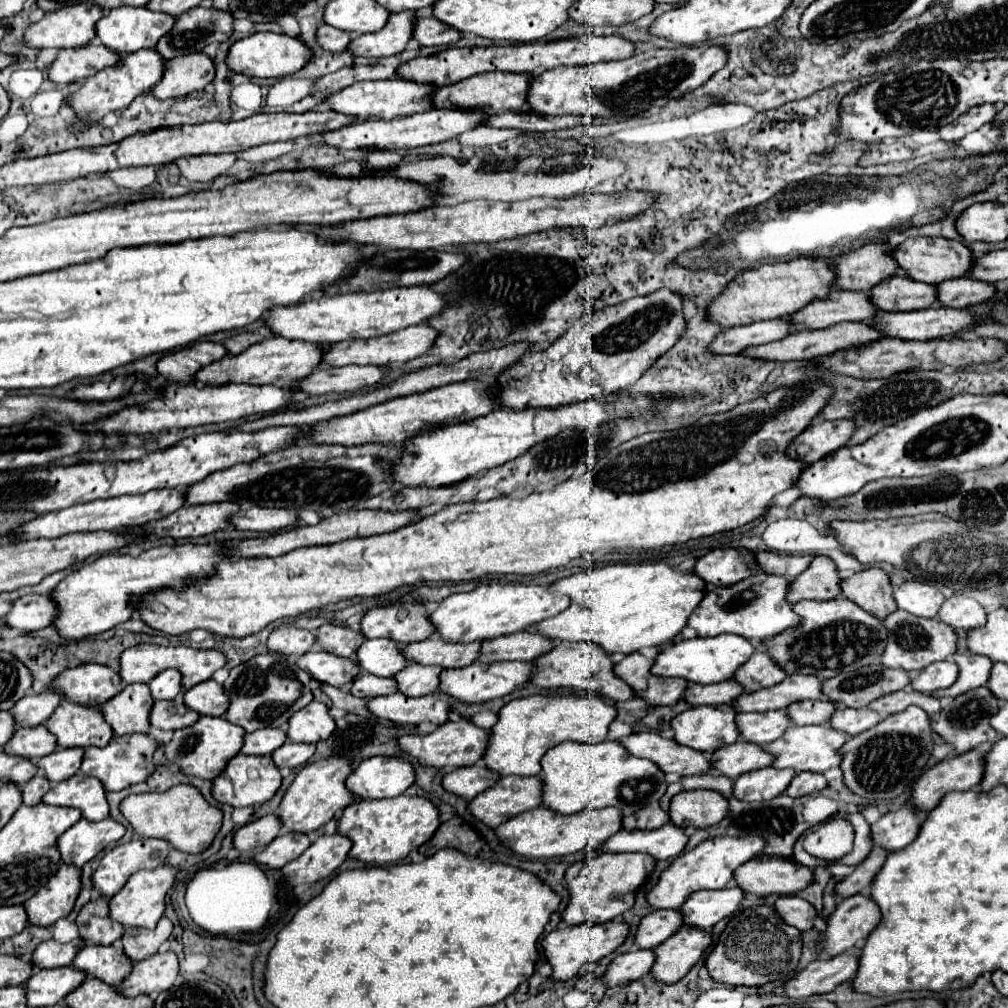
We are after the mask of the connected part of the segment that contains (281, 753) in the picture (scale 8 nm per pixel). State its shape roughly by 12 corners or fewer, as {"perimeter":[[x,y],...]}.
{"perimeter":[[284,742],[272,752],[278,768],[298,768],[312,758],[314,744]]}

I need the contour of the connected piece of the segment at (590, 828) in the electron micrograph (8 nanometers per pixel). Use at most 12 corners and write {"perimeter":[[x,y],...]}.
{"perimeter":[[544,806],[494,828],[510,850],[554,858],[600,846],[620,810]]}

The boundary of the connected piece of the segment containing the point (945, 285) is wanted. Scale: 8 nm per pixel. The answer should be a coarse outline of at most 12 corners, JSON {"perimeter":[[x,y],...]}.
{"perimeter":[[974,278],[938,284],[938,302],[968,308],[996,296],[996,286]]}

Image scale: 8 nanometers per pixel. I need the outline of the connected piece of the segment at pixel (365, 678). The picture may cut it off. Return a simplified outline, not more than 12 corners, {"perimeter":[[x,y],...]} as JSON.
{"perimeter":[[358,674],[350,694],[376,698],[396,692],[394,678]]}

